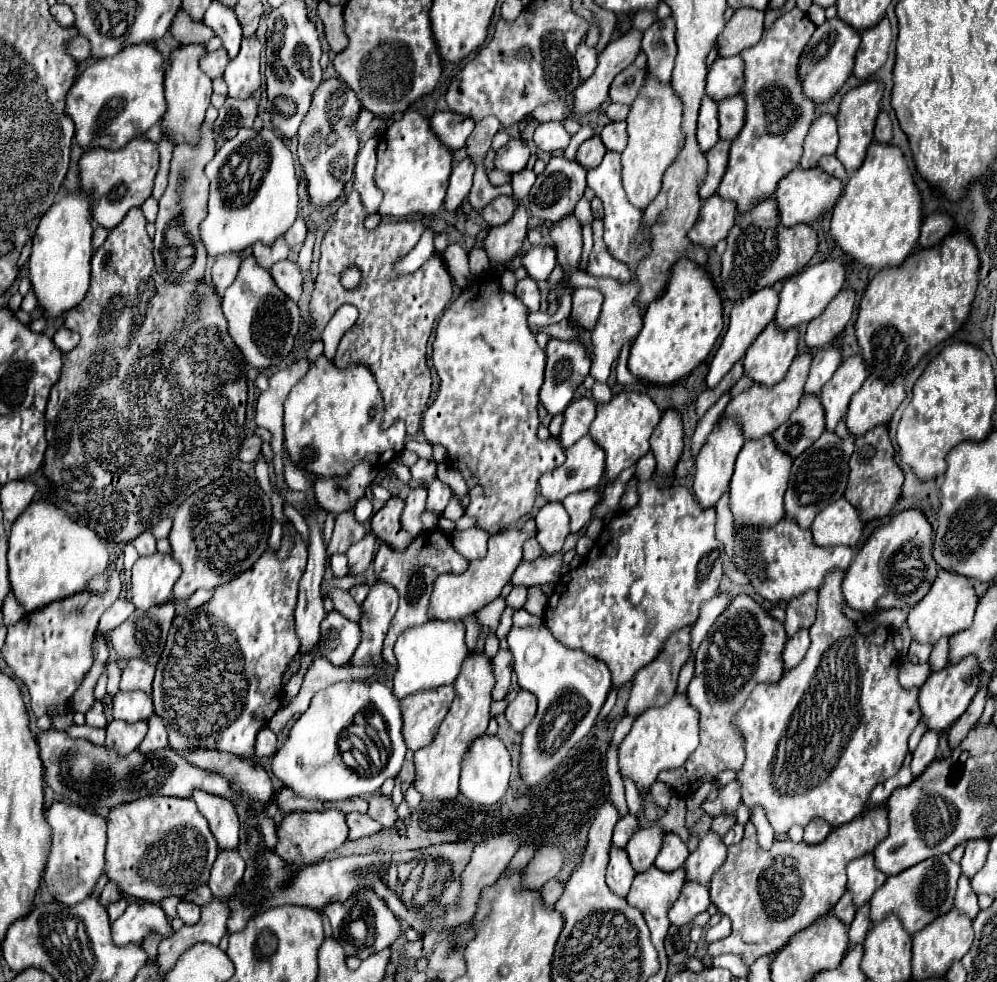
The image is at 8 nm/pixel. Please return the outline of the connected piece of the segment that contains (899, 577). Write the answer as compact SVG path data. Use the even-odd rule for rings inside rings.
M919 508L897 512L889 524L877 528L853 558L843 580L843 596L849 608L859 612L913 608L931 588L937 562L931 556L933 530Z

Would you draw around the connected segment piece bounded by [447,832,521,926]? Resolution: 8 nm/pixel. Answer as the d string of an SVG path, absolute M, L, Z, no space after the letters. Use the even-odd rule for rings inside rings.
M505 832L501 836L493 836L493 838L487 838L483 840L481 844L475 846L473 850L473 856L471 856L471 862L467 864L465 872L463 872L463 890L461 890L461 910L459 912L449 912L447 916L447 926L457 926L459 922L469 922L475 914L475 908L477 908L477 900L479 900L479 894L485 886L491 886L499 876L501 872L509 866L511 858L515 856L515 852L519 850L521 846L521 840L513 834L513 832Z

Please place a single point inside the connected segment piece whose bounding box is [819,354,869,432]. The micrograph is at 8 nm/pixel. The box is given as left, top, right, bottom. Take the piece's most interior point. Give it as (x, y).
(835, 396)

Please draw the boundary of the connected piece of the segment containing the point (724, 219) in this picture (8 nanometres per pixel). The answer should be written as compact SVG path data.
M719 194L703 200L701 212L693 228L689 230L689 240L703 248L713 248L719 240L725 240L729 230L735 224L737 204L731 200L723 200Z

